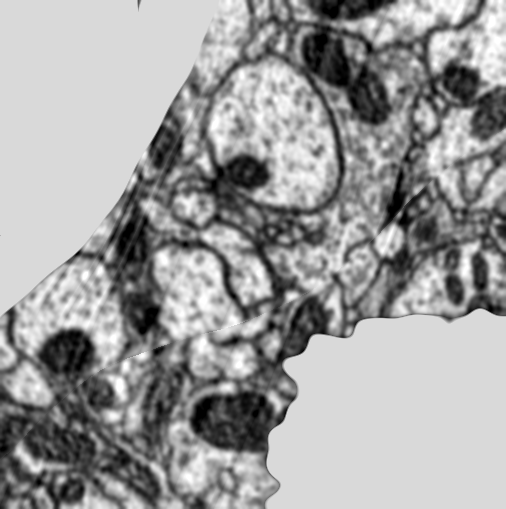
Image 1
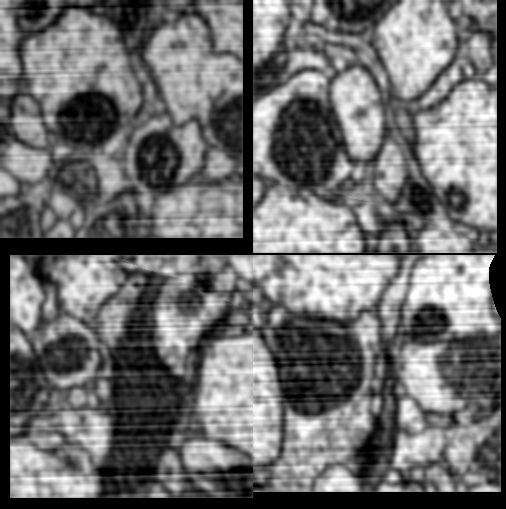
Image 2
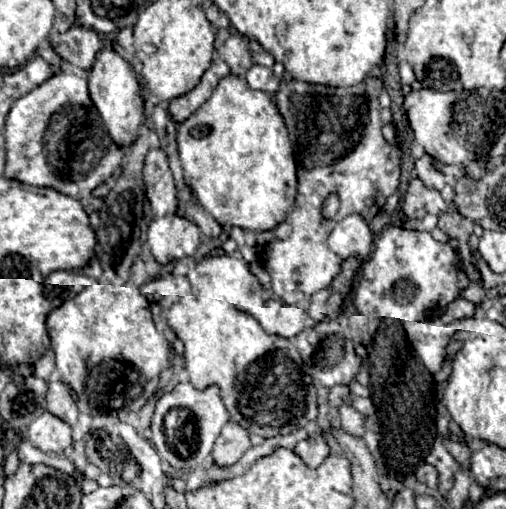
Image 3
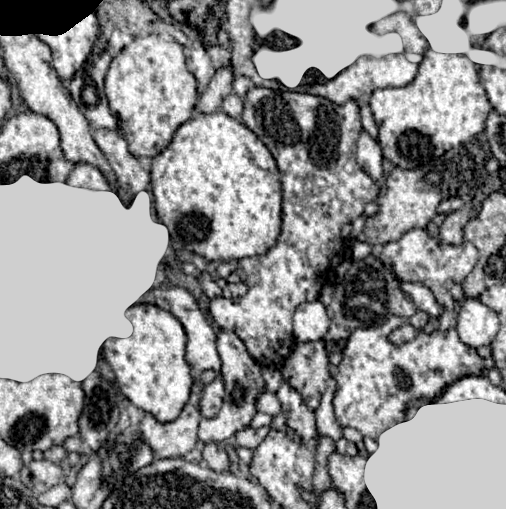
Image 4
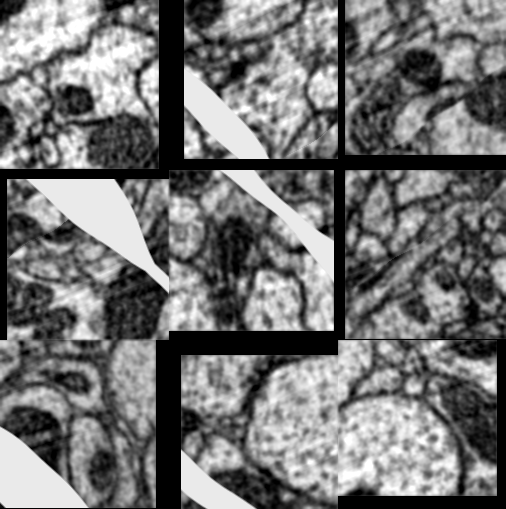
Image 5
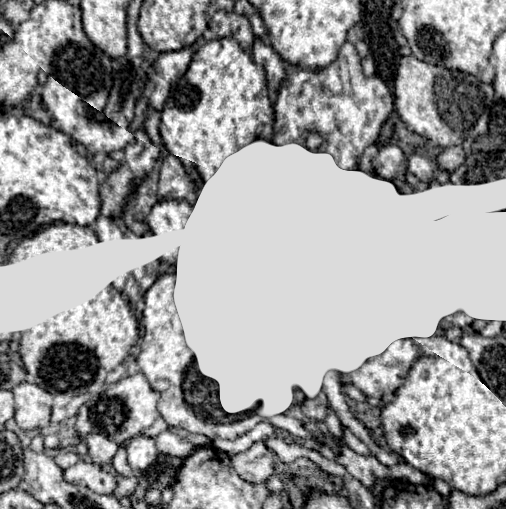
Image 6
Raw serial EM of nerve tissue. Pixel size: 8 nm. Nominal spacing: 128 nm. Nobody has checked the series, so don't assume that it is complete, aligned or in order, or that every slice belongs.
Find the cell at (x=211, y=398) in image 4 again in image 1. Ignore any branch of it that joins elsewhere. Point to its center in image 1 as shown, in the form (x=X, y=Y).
(x=271, y=345)

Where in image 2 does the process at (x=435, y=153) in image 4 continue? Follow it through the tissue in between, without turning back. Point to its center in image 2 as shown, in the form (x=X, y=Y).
(x=450, y=298)

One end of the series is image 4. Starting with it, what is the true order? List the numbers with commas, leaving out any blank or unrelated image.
4, 1, 5, 2, 3, 6

